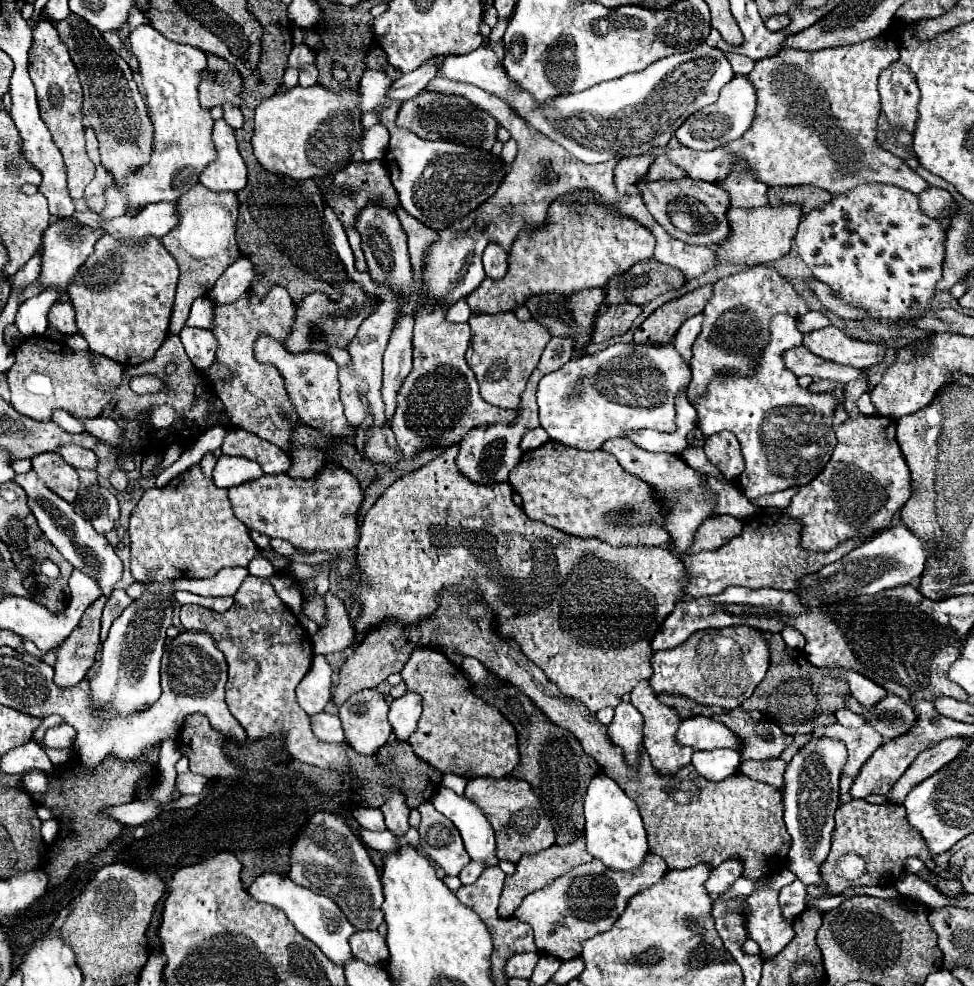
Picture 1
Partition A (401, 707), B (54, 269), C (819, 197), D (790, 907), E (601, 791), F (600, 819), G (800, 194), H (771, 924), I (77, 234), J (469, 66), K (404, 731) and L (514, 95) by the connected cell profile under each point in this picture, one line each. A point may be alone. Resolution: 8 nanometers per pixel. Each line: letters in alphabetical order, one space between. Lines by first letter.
A K
B I
C G
D
E F
H
J L

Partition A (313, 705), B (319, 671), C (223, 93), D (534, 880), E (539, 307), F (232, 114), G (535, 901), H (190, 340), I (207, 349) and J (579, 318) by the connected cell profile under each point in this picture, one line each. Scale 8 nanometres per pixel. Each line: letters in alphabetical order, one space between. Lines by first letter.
A B
C
D
E J
F
G
H I

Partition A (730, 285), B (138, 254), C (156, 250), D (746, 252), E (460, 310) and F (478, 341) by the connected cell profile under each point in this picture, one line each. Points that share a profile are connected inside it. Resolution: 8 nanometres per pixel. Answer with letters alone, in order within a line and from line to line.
A
B C
D
E
F

